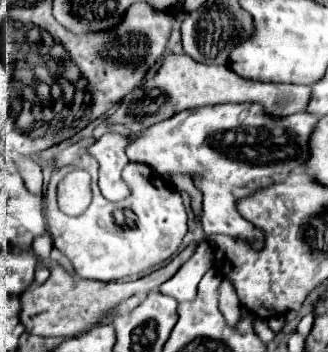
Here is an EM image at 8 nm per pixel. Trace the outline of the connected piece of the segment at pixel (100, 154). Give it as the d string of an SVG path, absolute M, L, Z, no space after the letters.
M108 132L92 146L88 146L88 154L100 164L100 190L108 200L122 200L128 194L126 184L120 176L124 166L128 164L124 152L128 142L128 136Z

